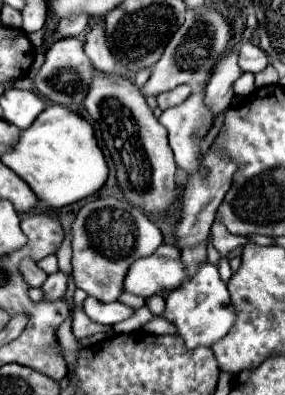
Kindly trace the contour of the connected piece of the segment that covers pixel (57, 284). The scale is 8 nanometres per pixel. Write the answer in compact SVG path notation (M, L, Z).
M61 271L49 275L41 285L41 291L45 293L45 301L59 301L65 295L65 289L67 289L67 275Z

